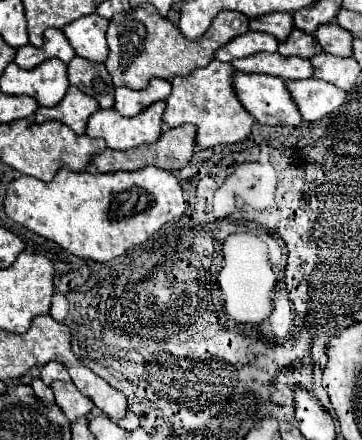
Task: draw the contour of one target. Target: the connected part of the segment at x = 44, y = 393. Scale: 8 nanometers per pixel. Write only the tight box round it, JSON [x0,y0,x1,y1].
[32,378,54,404]

